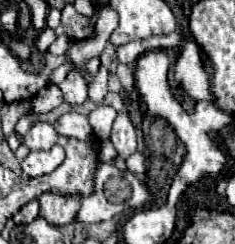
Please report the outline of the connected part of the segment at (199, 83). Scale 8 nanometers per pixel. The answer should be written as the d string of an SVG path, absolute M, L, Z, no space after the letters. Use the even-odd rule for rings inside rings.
M188 39L182 43L182 53L174 63L174 79L196 101L212 101L210 75L204 71L200 47L196 41Z

